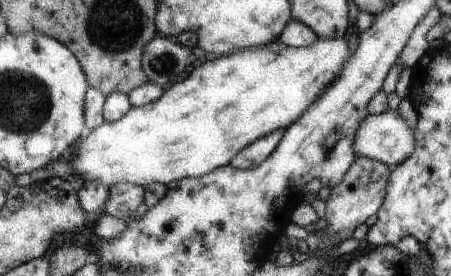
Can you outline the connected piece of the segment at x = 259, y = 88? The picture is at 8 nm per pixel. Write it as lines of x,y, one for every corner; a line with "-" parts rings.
320,37
308,46
281,45
277,52
262,46
205,59
182,82
169,84
168,90
156,100
131,107
119,121
111,123
105,120
102,126
87,132
69,165
85,180
82,187
94,181
102,181
109,188
118,183
141,187
150,183
166,186
175,180
202,176
216,167
228,165
238,152
256,139
294,123
339,76
349,57
348,42
344,38

